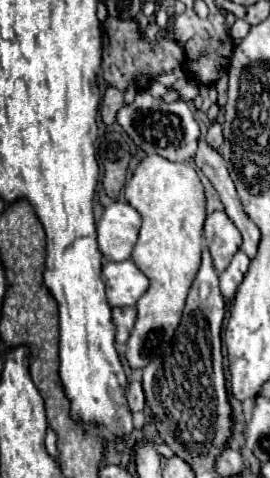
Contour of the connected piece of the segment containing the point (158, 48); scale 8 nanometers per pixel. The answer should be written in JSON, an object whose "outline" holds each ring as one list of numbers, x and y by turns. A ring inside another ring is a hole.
{"outline":[[108,17,102,23,102,33,104,33,104,41,102,41,102,71,104,71,104,79,110,87,116,87,118,91,126,91,130,85,136,85,138,91,146,89,148,83,160,75,160,73,170,73,174,71,180,63,184,63,184,53,182,49,168,39,162,39,156,45,150,45,142,39,138,23,134,19,116,19,116,17]]}

